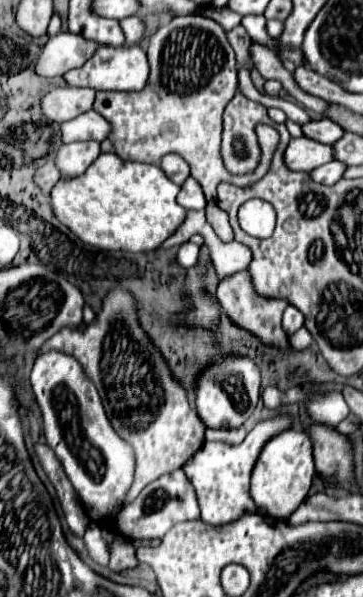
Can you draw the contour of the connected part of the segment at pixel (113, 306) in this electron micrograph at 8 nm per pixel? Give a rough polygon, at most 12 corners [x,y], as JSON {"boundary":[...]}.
{"boundary":[[111,291],[69,353],[137,453],[131,503],[203,447],[205,425]]}

